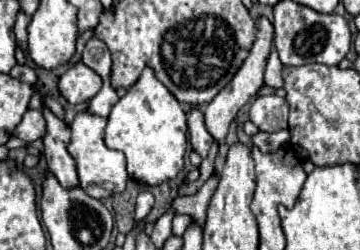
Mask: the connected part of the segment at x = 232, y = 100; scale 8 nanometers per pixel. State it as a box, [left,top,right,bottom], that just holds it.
[203,17,273,145]

